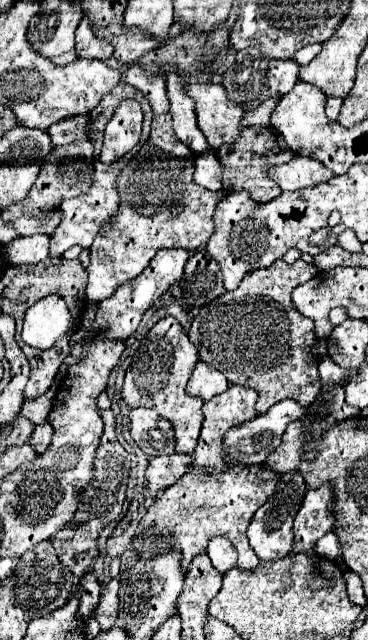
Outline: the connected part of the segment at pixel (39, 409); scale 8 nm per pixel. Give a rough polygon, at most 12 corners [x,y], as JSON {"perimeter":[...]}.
{"perimeter":[[57,388],[25,400],[21,414],[31,424],[45,424]]}

